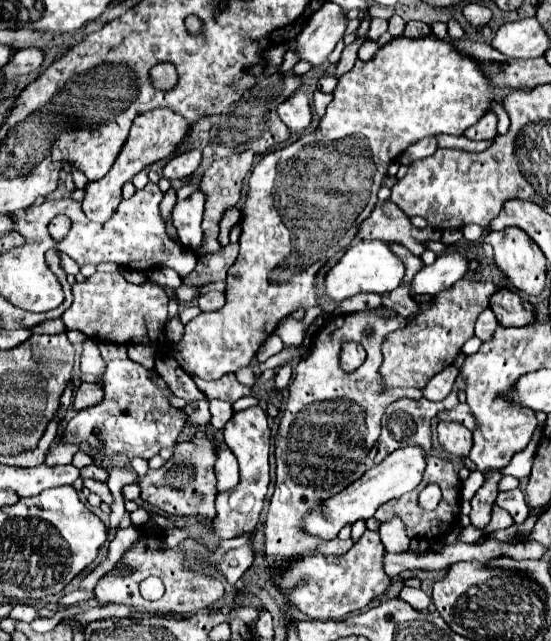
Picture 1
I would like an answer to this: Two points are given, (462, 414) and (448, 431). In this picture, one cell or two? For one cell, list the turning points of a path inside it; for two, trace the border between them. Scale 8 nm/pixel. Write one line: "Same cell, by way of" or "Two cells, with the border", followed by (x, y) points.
Two cells, with the border (440, 421), (459, 422), (461, 423), (461, 425), (466, 426), (468, 430), (473, 431)

